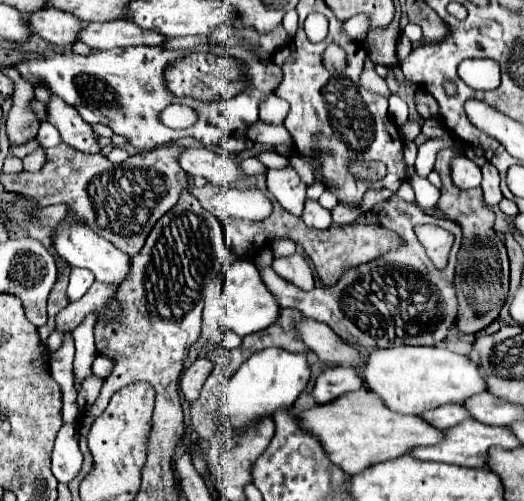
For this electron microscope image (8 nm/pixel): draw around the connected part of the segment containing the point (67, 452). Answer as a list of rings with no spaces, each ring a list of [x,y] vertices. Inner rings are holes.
[[[65,424],[55,440],[55,448],[53,448],[53,474],[59,482],[67,484],[71,482],[77,472],[81,470],[81,462],[83,462],[83,454],[77,446],[77,426],[75,424]]]

